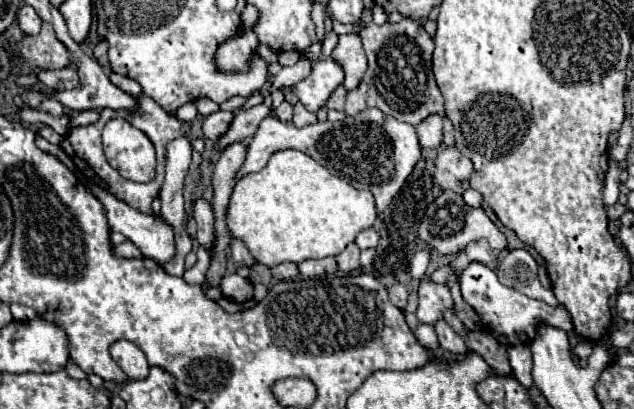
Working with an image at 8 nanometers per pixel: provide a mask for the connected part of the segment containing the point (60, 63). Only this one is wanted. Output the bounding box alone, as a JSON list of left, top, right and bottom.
[20,23,70,69]

